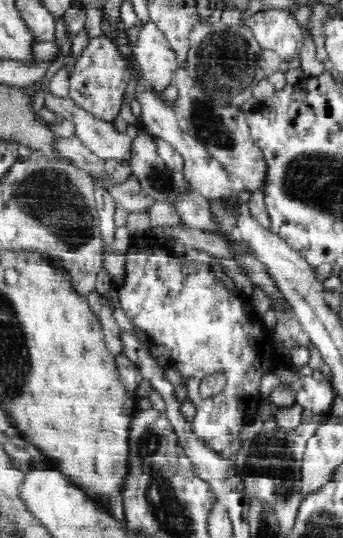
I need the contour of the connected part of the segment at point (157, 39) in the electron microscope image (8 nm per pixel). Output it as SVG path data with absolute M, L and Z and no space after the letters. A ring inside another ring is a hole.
M153 20L141 28L134 53L140 63L145 85L155 92L161 92L172 83L172 77L178 68L176 53L165 32Z

